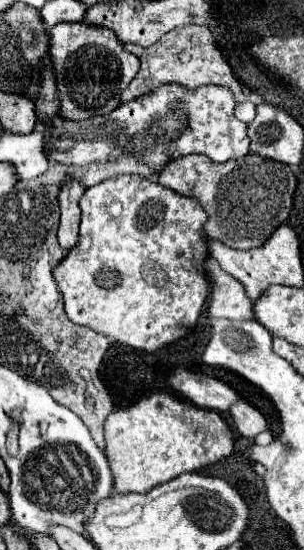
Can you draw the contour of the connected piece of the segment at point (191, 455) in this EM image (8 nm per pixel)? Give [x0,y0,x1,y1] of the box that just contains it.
[104,393,234,493]

